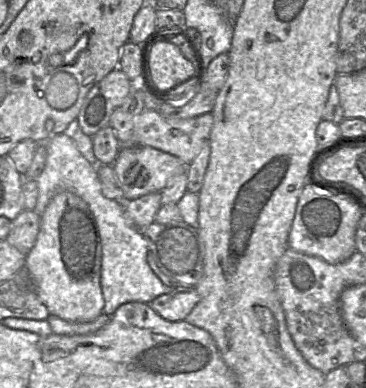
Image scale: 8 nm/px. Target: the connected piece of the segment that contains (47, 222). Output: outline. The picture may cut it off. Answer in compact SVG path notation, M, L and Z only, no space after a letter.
M69 191L57 193L40 216L39 233L33 248L26 255L24 265L49 314L74 323L90 322L100 316L105 303L100 284L101 263L101 238L95 217L89 206L79 196Z

